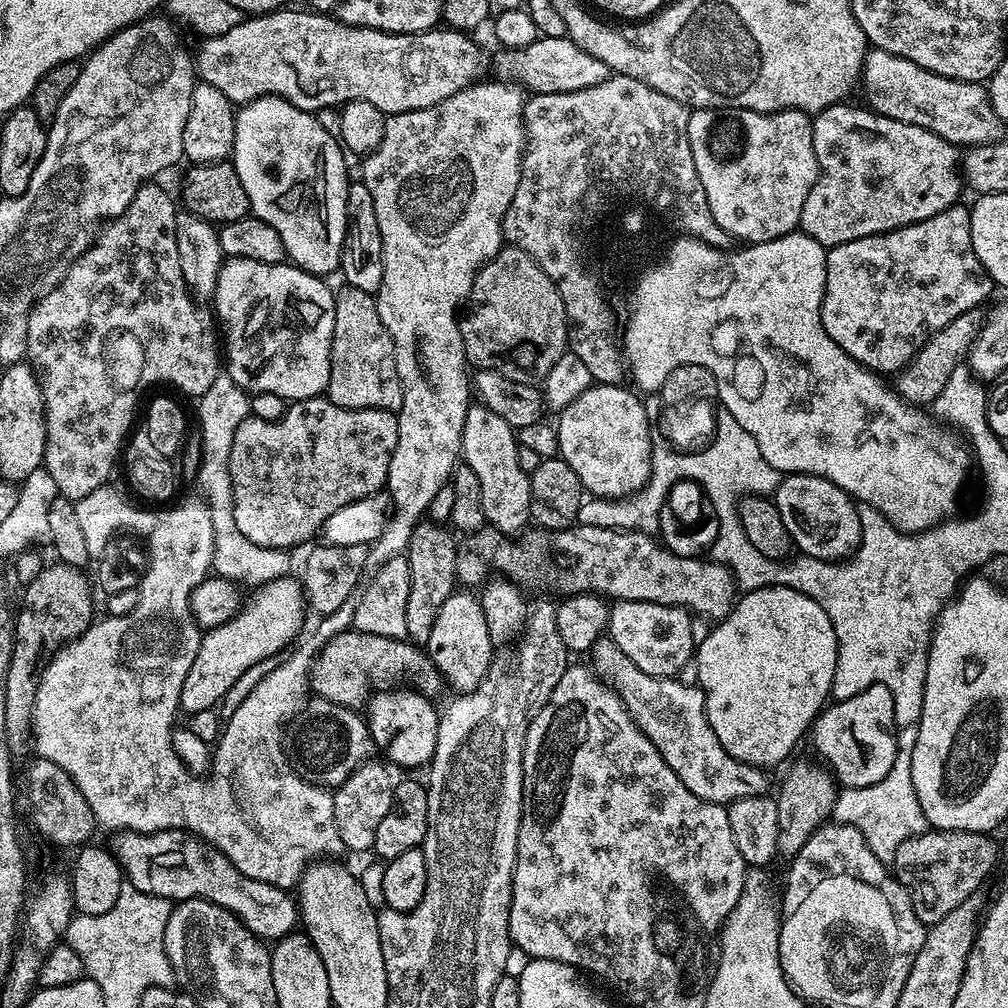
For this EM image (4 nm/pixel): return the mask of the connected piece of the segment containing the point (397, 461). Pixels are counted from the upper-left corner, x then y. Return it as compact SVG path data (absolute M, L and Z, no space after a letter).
M473 82L458 94L454 94L429 108L391 113L384 122L382 142L363 161L365 164L362 182L366 186L366 190L370 190L370 198L374 198L374 214L378 214L378 230L382 234L382 286L374 293L378 306L378 318L382 318L382 326L386 326L386 330L394 342L396 369L398 370L400 385L404 388L402 406L396 418L398 442L394 446L394 454L390 458L390 470L386 485L386 491L392 497L392 515L388 517L388 524L382 530L382 534L368 548L368 563L372 566L379 566L394 556L404 556L407 553L408 543L414 534L416 525L421 523L423 516L420 515L425 515L428 512L434 494L438 494L438 490L442 490L442 486L451 481L452 471L456 469L462 456L460 443L462 442L462 430L470 403L470 397L468 397L468 392L470 396L470 365L464 353L458 313L468 299L474 278L485 264L491 262L500 253L500 249L505 243L504 215L506 210L510 210L510 202L514 202L514 190L518 190L518 182L520 181L520 164L524 160L525 93L519 87L506 82L480 83Z

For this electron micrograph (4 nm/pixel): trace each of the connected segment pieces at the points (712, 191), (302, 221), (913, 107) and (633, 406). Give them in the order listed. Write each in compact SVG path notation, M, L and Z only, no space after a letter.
M698 108L698 109L695 109L695 110L692 110L692 111L689 111L689 114L688 114L688 137L689 137L689 138L690 138L690 150L691 150L691 151L692 151L692 153L693 153L693 154L694 154L694 166L695 166L695 167L696 167L696 169L697 169L697 170L698 170L698 178L702 178L702 190L706 190L706 202L710 202L710 214L714 214L714 222L718 222L718 226L719 226L719 227L720 227L720 229L721 229L721 230L722 230L722 231L724 231L724 232L727 232L727 233L728 233L728 235L729 235L729 237L732 237L732 238L736 238L736 236L738 236L738 237L739 237L739 238L740 238L740 239L742 239L742 240L740 240L740 241L742 241L742 242L747 242L747 243L748 243L748 244L761 244L761 243L762 243L762 242L770 242L770 241L771 241L771 240L773 240L773 239L774 239L774 238L782 238L782 237L783 237L783 236L784 236L784 235L786 235L786 233L787 233L787 232L794 232L794 231L797 231L797 228L798 228L798 225L799 225L799 222L800 222L800 215L801 215L801 214L802 214L802 206L803 206L803 205L804 205L804 203L805 203L805 202L806 202L806 198L807 198L807 197L808 197L808 195L809 195L809 194L810 194L810 190L811 190L811 189L812 189L812 187L813 187L813 186L814 186L814 182L815 182L815 181L816 181L816 180L817 180L817 179L818 179L818 178L819 178L819 177L820 177L820 167L819 167L819 166L818 166L818 158L817 158L817 157L816 157L816 155L815 155L815 154L814 154L814 138L813 138L813 137L812 137L812 121L811 121L811 119L810 119L810 116L809 116L809 113L807 113L807 112L800 112L800 111L798 111L798 109L797 109L797 108L791 108L791 109L790 109L790 110L786 110L786 111L785 111L785 112L755 112L755 111L754 111L754 110L746 110L746 109L745 109L745 108Z
M260 96L257 100L252 100L243 105L236 112L236 133L234 134L230 163L236 169L238 178L246 189L246 198L251 215L257 216L262 222L266 222L270 226L274 226L274 230L278 230L278 238L282 238L285 257L297 268L301 268L303 272L308 272L312 276L328 278L328 275L332 271L335 273L340 266L340 255L344 249L344 235L348 229L348 186L350 183L348 168L344 165L344 156L346 157L346 152L341 141L336 140L330 134L326 134L326 130L322 130L322 122L318 122L313 113L294 106L280 96Z
M872 50L866 57L862 88L868 91L867 103L871 111L922 126L957 146L994 144L1005 139L1005 121L994 110L983 83L971 84L965 80L939 76L901 56Z
M593 383L592 387L578 394L574 402L559 409L560 420L555 421L560 447L559 459L565 460L570 470L578 474L585 493L602 496L606 500L623 500L633 496L635 492L642 492L652 477L653 428L648 425L644 400L631 387L630 389L624 387L620 384Z

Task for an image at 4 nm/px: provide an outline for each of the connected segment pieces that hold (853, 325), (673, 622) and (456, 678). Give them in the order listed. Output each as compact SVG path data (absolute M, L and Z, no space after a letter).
M957 202L952 207L917 224L908 224L905 228L895 228L892 232L858 238L854 242L846 242L836 248L827 249L826 286L824 287L824 301L820 307L822 326L826 326L826 334L830 334L830 338L834 338L834 342L838 342L838 346L842 346L842 350L846 350L846 354L850 354L850 358L854 358L865 368L870 368L877 374L899 373L908 367L908 363L915 358L917 350L930 339L933 332L942 330L942 326L954 322L954 318L979 309L981 307L979 304L994 291L994 285L988 277L988 271L982 266L982 262L978 262L978 254L974 254L974 246L970 238L971 211L967 207L963 208L962 205L963 203Z
M617 600L611 605L606 632L607 635L612 637L612 641L618 646L618 650L622 650L622 654L626 654L626 658L630 658L630 662L634 662L634 666L638 666L638 670L642 670L651 676L672 678L680 674L680 671L687 664L689 667L694 656L691 619L693 620L693 617L688 609L676 608L673 604L642 602L641 600Z
M457 590L442 605L442 610L438 610L438 622L434 622L434 630L430 630L430 642L426 646L428 656L434 662L434 666L444 677L444 683L449 689L453 688L453 693L463 694L475 690L488 676L488 669L494 663L494 645L490 642L490 630L486 626L486 614L482 610L479 599L468 592Z

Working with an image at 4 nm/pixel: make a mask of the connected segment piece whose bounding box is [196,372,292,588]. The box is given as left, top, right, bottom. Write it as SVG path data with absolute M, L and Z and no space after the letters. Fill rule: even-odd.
M221 372L198 400L198 422L200 424L200 466L196 480L209 505L211 526L214 529L214 554L212 569L215 575L237 585L257 588L278 577L291 573L291 553L281 548L258 547L246 538L234 522L232 483L229 476L230 449L238 426L249 417L251 403L249 395L237 386L226 372Z

